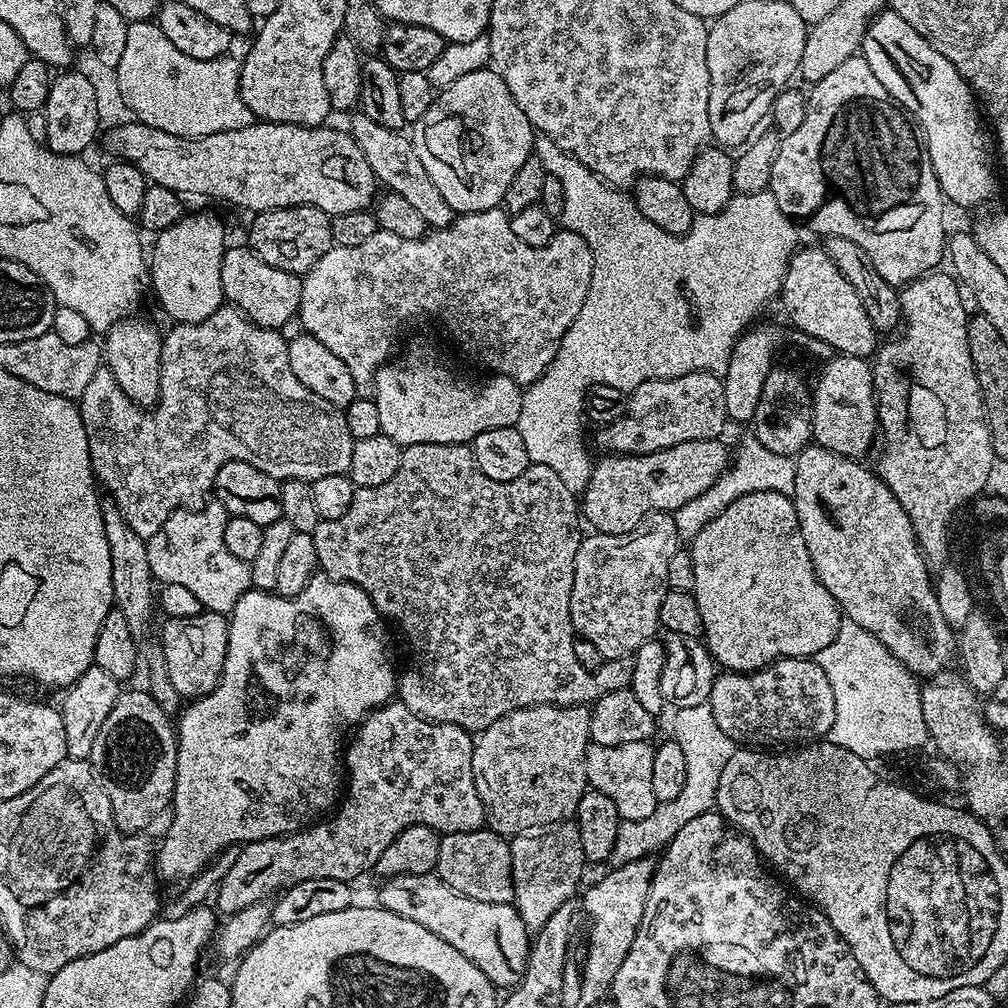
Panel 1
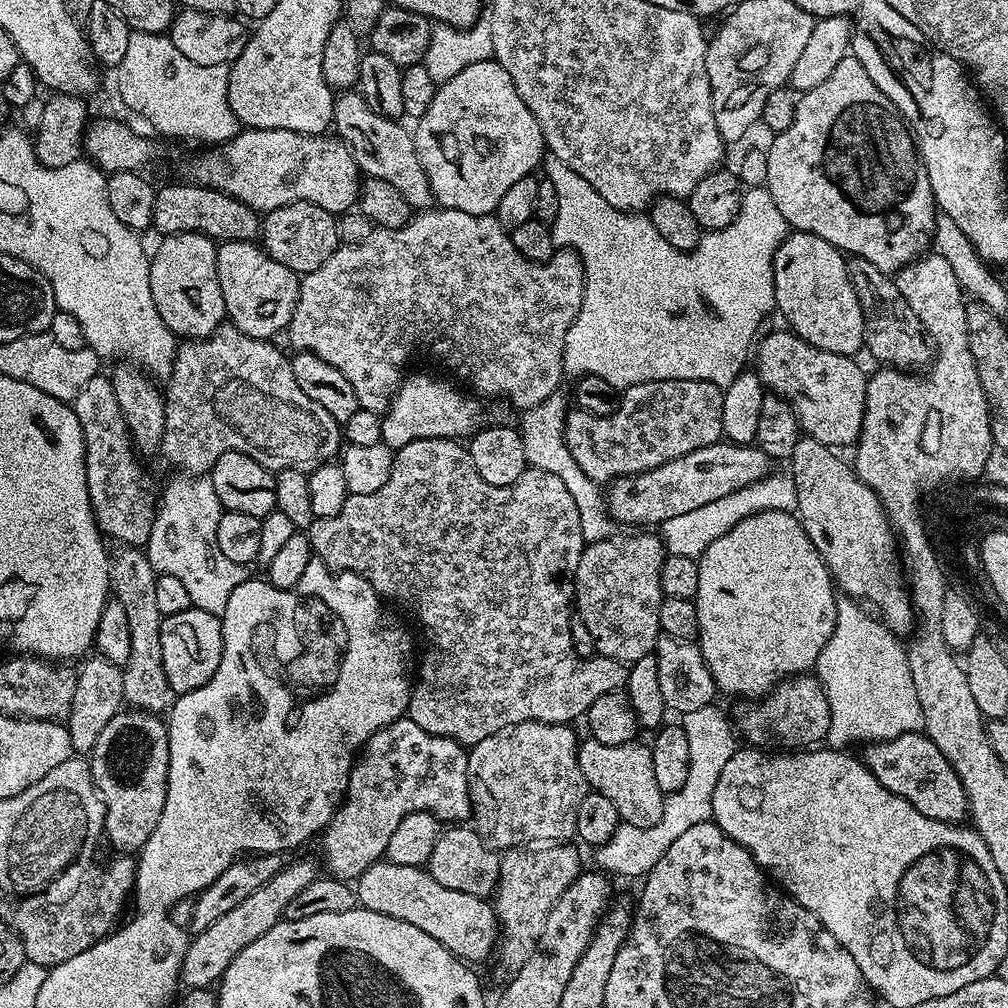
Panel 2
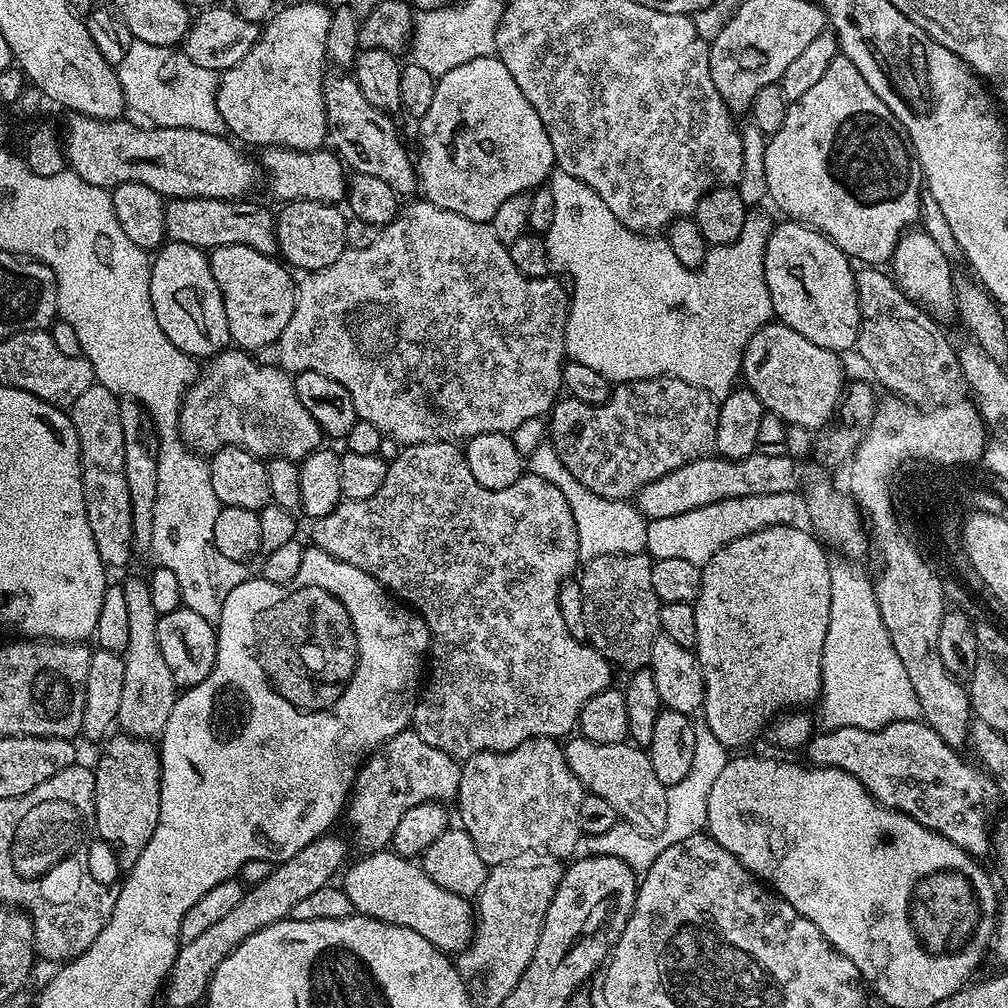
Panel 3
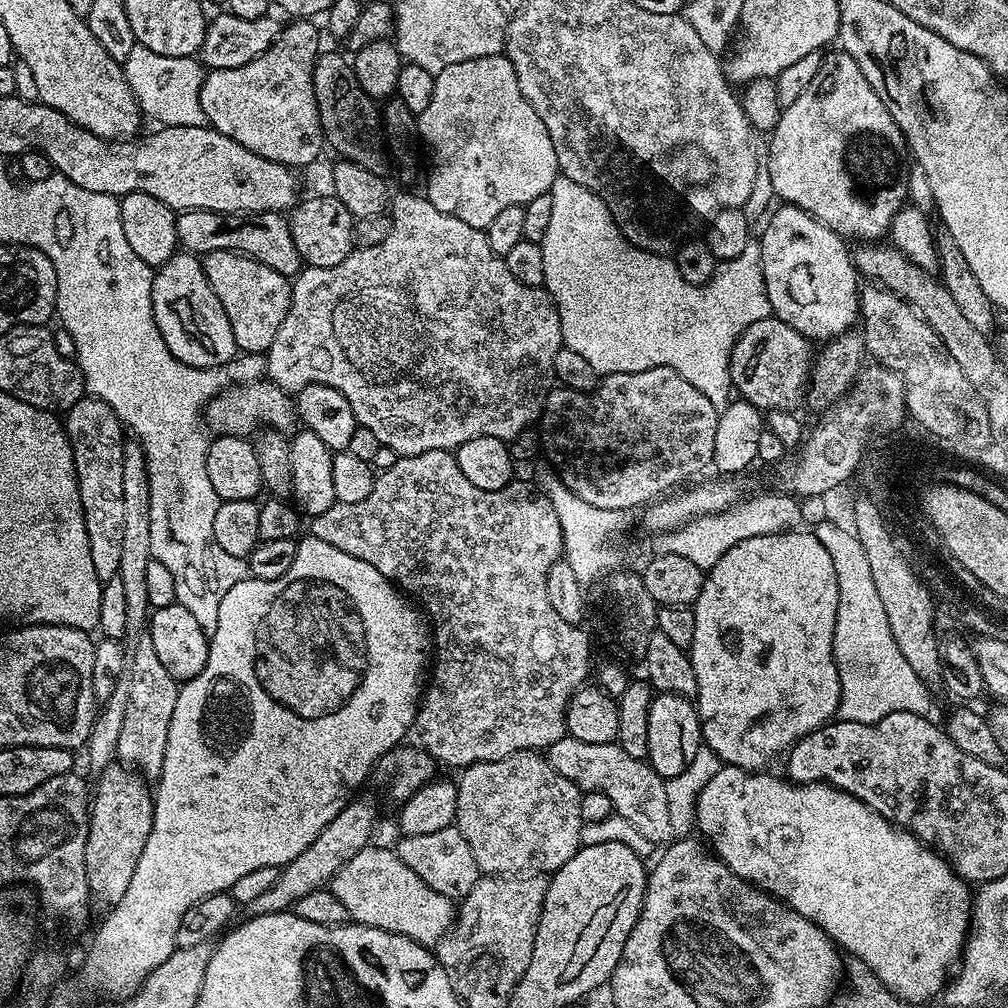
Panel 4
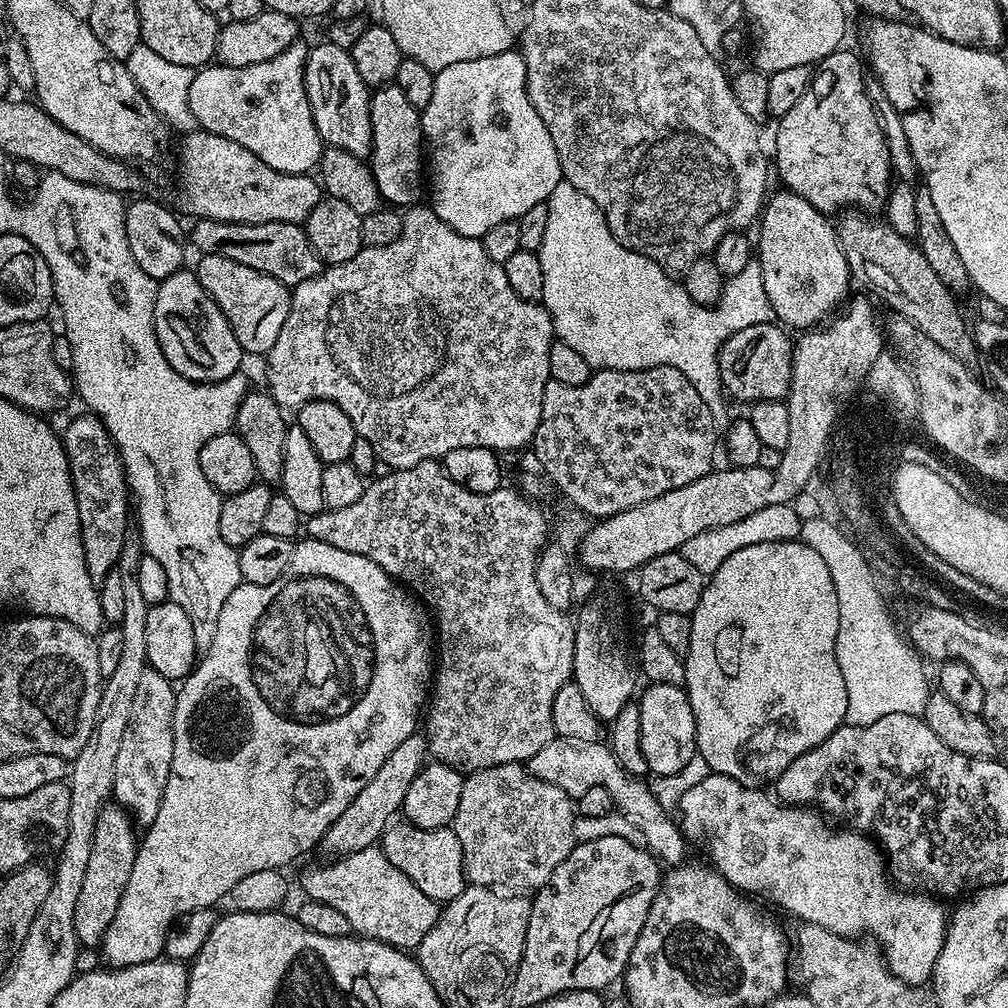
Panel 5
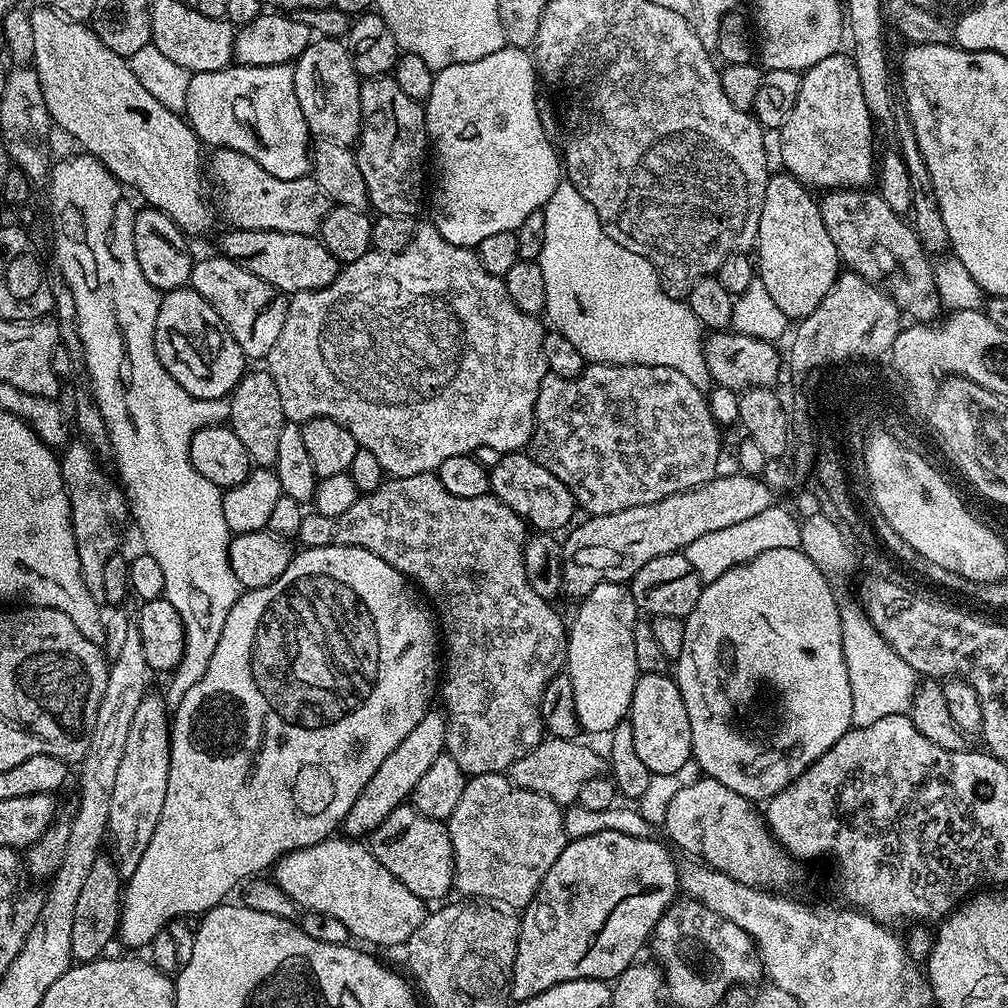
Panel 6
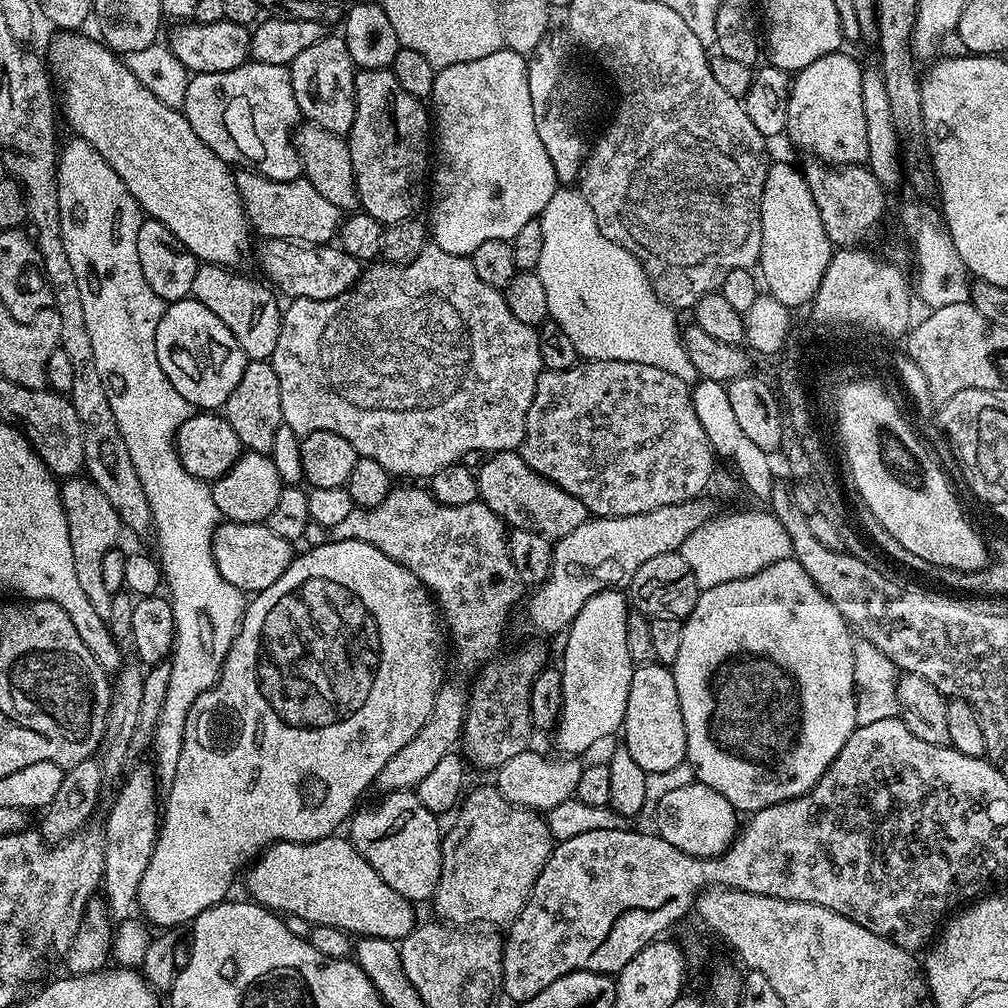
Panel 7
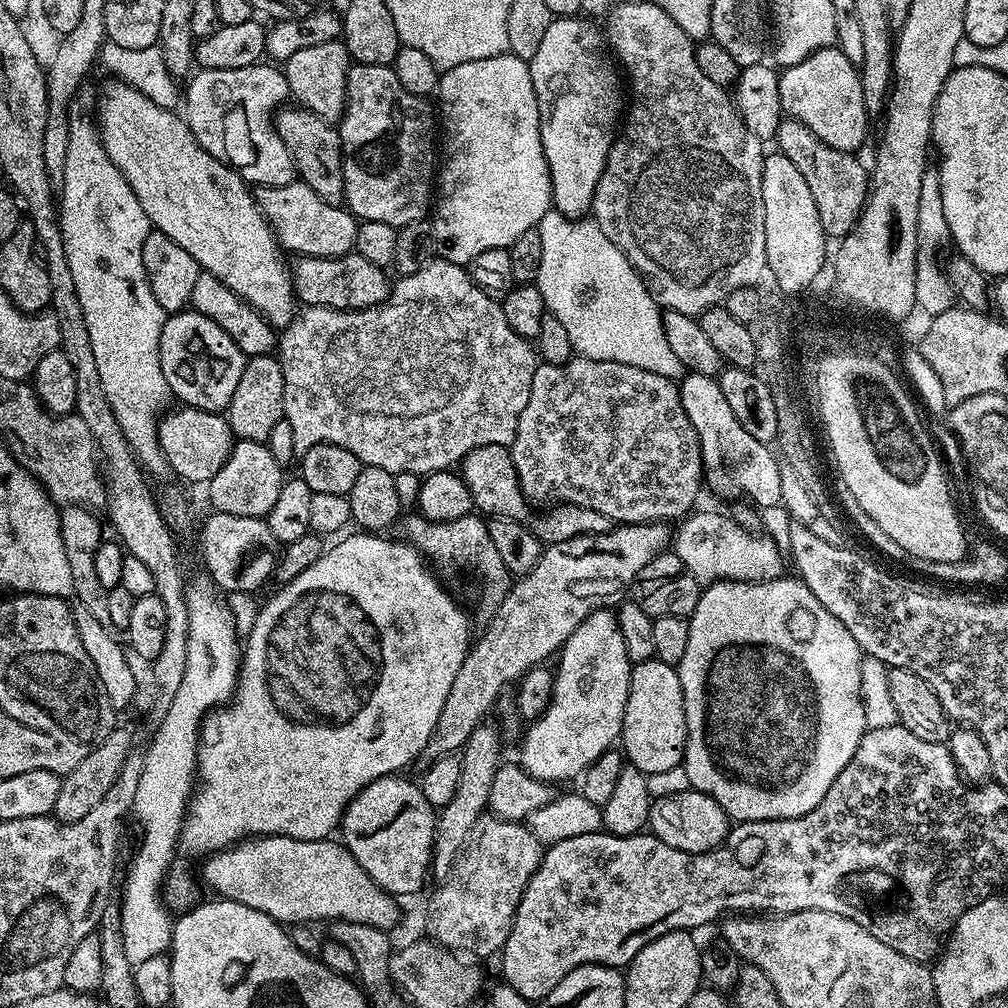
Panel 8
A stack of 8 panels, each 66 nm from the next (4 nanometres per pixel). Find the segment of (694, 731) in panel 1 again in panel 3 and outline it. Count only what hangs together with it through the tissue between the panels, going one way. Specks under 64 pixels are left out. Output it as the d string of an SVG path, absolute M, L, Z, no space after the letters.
M707 726L697 727L694 766L690 766L690 774L686 774L686 778L682 778L682 782L667 785L666 826L662 830L662 834L647 836L634 826L618 822L614 826L610 826L610 830L606 830L606 834L581 835L575 855L577 857L609 856L618 858L622 862L626 862L626 866L630 866L632 871L637 874L647 872L650 866L654 866L654 858L658 858L658 854L662 854L662 850L674 846L674 842L682 842L707 829L710 789L714 787L714 781L718 779L718 774L722 774L722 770L726 770L729 759L729 749L724 748L722 742L718 742L718 738L711 730Z

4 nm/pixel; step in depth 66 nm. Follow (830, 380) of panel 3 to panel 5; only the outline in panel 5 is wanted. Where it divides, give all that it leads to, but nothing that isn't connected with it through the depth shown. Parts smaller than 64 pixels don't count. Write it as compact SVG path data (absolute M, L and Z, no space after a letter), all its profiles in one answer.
M779 323L746 326L721 346L718 370L723 391L736 400L784 400L792 384L793 341Z

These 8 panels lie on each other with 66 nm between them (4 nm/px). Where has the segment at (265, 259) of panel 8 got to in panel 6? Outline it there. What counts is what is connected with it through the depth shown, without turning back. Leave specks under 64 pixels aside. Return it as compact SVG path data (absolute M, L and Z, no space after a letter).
M41 6L41 8L34 10L31 9L29 20L34 32L34 54L31 63L34 65L38 78L42 82L42 98L46 98L46 110L52 115L53 125L59 131L61 128L66 135L73 136L84 147L81 149L87 155L93 156L95 160L105 164L108 167L108 172L114 174L125 189L131 190L133 193L136 191L144 199L143 203L147 207L162 210L162 214L169 216L183 230L185 236L195 238L195 236L202 235L203 232L210 231L212 228L212 208L208 205L207 198L204 197L206 156L200 153L202 151L200 139L196 137L196 132L192 129L187 119L181 113L166 110L166 106L162 106L162 102L158 102L158 98L154 98L154 94L150 94L150 90L146 90L146 86L142 86L142 82L134 74L131 63L125 57L114 54L114 50L107 48L92 32L91 27L87 23L78 20L68 20L62 14L55 12L53 8L47 6Z

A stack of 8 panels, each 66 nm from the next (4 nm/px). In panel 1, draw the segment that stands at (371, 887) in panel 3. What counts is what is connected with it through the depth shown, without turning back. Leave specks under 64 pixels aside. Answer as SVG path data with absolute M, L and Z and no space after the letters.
M435 874L427 876L394 876L383 881L380 888L379 907L390 910L402 918L410 918L410 922L418 922L418 926L426 926L430 934L438 934L442 942L450 942L458 954L466 954L490 983L497 989L511 990L520 983L521 975L528 964L530 953L530 933L528 927L522 922L519 912L512 904L499 904L498 902L478 902L478 898L466 898L466 894L458 894L446 882L442 882Z

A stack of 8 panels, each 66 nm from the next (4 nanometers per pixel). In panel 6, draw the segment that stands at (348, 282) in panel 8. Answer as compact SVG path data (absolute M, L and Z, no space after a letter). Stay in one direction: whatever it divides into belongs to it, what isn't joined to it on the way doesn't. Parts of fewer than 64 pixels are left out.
M229 227L220 240L219 255L242 265L250 274L258 274L262 282L270 282L279 292L309 292L322 286L330 286L342 267L330 254L319 235L286 234L278 230L242 230Z

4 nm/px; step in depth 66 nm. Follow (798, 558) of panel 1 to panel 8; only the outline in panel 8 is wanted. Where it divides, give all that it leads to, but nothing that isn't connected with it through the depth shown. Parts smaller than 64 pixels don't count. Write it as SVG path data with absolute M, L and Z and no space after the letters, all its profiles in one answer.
M785 574L779 580L717 580L705 587L700 593L698 606L693 610L688 625L690 626L690 643L686 645L686 654L682 654L682 662L678 666L682 682L682 698L686 710L686 746L684 747L684 763L686 778L695 791L706 794L722 806L729 821L743 822L745 820L785 820L798 818L802 814L810 814L826 798L826 790L834 786L834 778L842 774L842 770L854 758L854 750L858 750L858 742L862 742L866 731L864 722L864 703L860 693L862 674L860 662L862 653L858 642L810 594L804 581Z

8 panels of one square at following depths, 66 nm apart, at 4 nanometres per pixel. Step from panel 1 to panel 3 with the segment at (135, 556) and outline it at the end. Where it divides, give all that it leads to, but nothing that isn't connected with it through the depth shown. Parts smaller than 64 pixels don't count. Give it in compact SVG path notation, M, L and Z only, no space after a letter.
M132 576L123 581L122 587L126 594L126 607L130 622L130 642L126 642L124 651L124 665L126 666L126 679L122 682L122 706L118 706L118 724L127 735L142 736L145 738L159 738L164 733L164 727L170 718L170 710L174 710L174 702L178 689L174 682L174 674L170 674L170 666L166 666L166 658L162 658L162 646L158 646L158 622L160 615L154 610L150 602L150 586L147 579Z

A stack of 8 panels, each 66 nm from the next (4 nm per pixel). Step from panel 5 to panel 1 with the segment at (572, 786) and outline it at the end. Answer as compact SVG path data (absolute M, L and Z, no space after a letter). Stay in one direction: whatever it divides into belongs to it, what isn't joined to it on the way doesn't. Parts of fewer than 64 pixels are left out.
M649 741L626 742L626 746L598 746L589 743L586 750L586 778L595 791L606 794L614 806L618 806L621 820L650 818L654 807L650 770L653 745Z

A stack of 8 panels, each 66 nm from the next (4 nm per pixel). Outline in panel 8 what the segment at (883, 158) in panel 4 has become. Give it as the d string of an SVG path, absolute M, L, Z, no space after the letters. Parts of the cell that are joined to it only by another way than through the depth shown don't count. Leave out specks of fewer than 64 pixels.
M835 46L823 48L814 54L810 54L810 58L802 58L802 62L783 69L780 72L778 94L782 98L784 116L805 124L819 140L826 142L826 146L832 146L834 150L850 153L855 153L860 150L856 148L863 146L864 139L868 136L870 117L864 105L862 82L857 65L852 64L850 58L846 58L846 54L842 54L840 48Z

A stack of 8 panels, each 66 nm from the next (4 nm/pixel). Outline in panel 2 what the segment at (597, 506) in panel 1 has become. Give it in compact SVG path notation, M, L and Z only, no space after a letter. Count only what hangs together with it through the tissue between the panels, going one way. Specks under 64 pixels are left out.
M721 442L702 446L682 458L674 458L654 470L639 472L637 476L621 476L607 485L608 512L620 524L663 525L665 520L690 514L698 506L706 506L726 494L756 484L769 475L770 457L763 450L747 444Z

